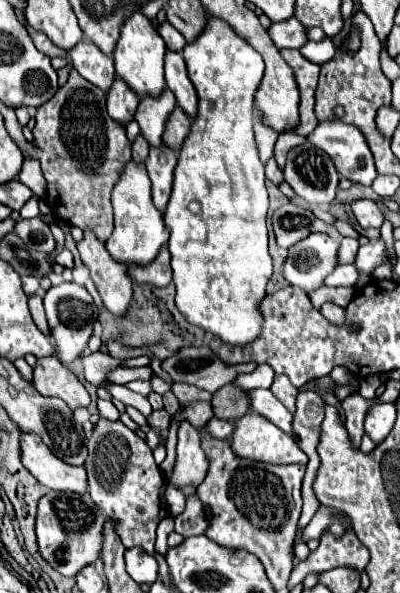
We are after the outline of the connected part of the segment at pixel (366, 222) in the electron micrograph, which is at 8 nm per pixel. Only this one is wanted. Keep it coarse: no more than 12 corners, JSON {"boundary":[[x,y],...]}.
{"boundary":[[370,199],[352,201],[362,229],[380,227],[382,211]]}

